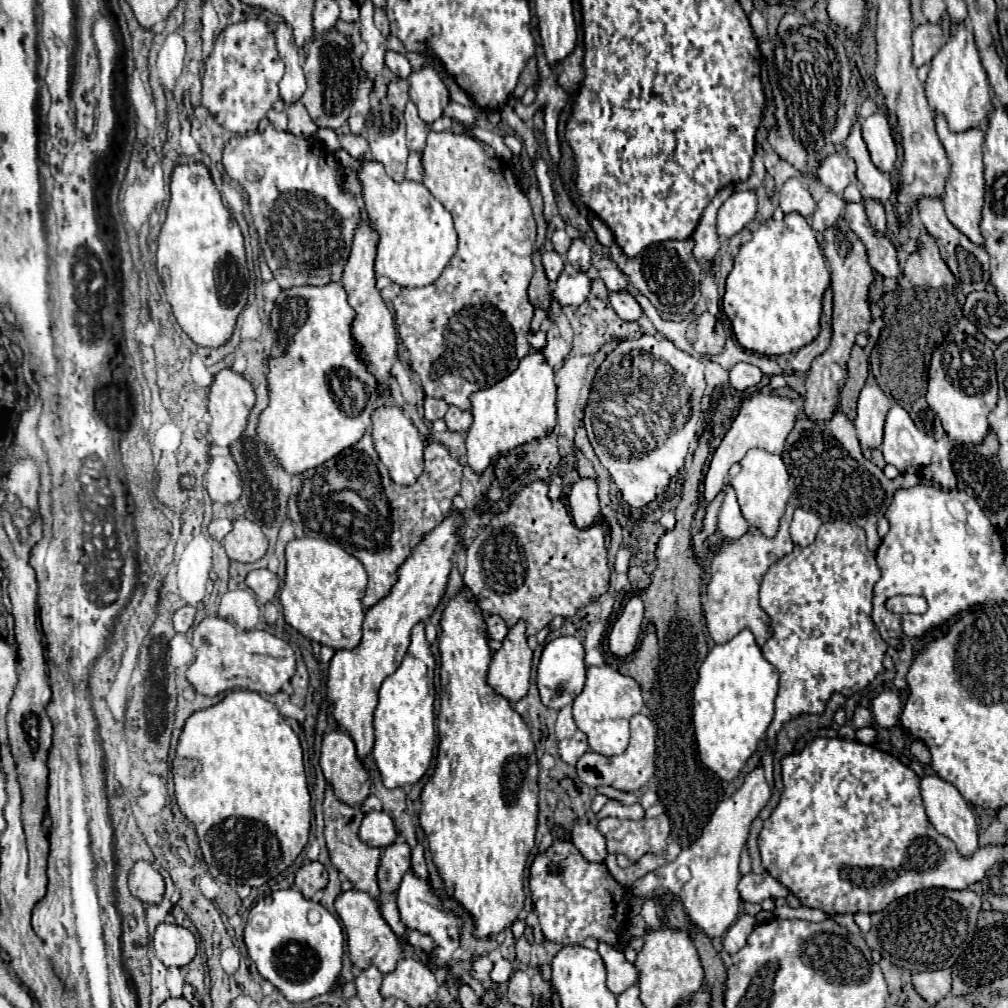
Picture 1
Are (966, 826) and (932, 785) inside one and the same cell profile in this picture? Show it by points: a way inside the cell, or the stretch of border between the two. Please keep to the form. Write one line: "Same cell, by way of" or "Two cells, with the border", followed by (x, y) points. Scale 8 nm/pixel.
Same cell, by way of (970, 821)

